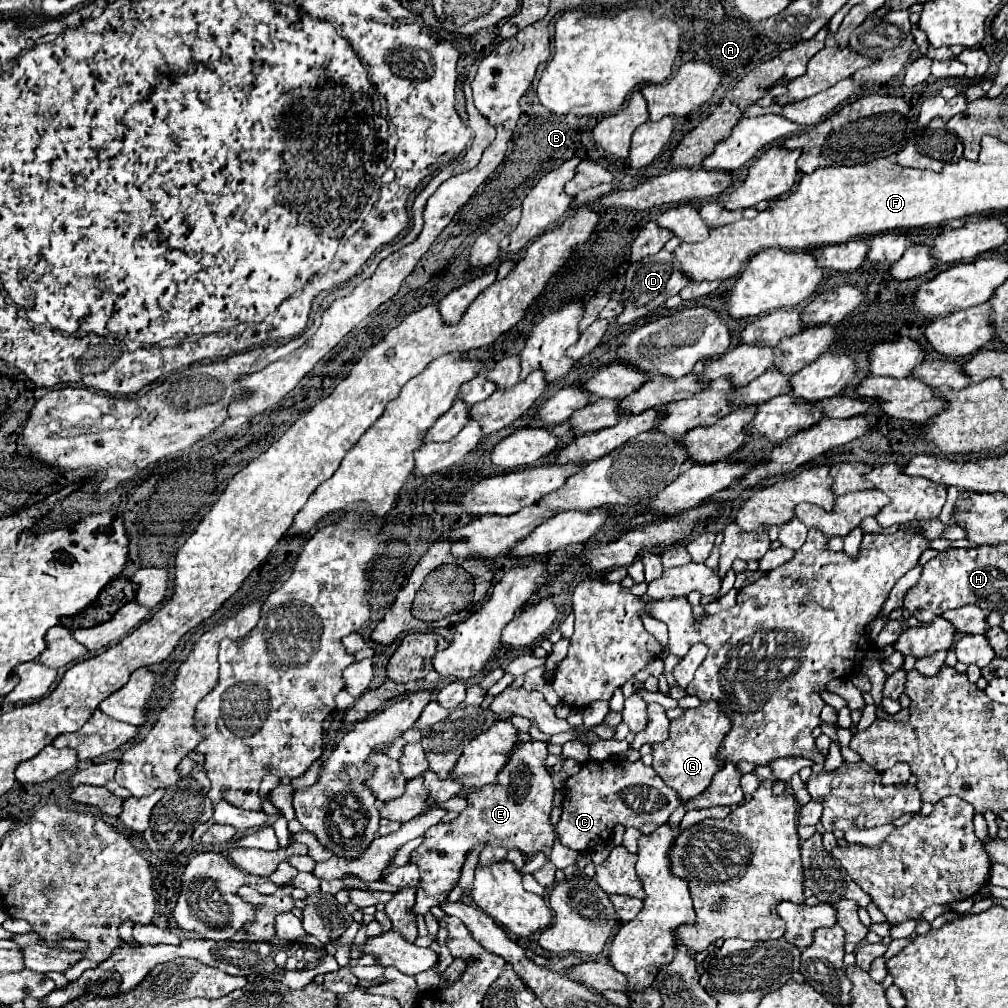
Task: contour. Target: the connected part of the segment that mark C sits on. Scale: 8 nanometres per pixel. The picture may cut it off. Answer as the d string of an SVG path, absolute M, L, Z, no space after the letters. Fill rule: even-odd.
M622 758L615 761L605 760L605 762L587 760L581 768L583 770L579 774L571 776L565 782L563 814L555 826L561 844L575 852L593 850L599 842L607 842L613 834L615 824L621 824L625 828L633 826L639 832L649 834L653 828L665 824L669 816L673 814L673 810L681 804L681 800L677 798L677 792L669 788L655 770L643 764L641 760L633 763ZM635 788L639 788L639 808L631 808L633 804L631 790Z

